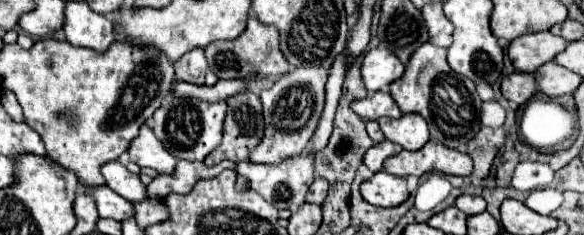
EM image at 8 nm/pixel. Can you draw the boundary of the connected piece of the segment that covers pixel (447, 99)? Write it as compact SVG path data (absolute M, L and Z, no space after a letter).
M426 42L412 54L406 72L400 80L392 82L390 94L402 114L420 114L428 122L430 140L444 144L448 148L460 148L470 142L480 130L480 96L476 92L474 82L468 78L460 78L454 70L450 70L446 62L446 48L438 48L432 42Z

